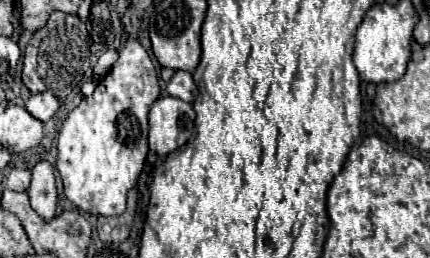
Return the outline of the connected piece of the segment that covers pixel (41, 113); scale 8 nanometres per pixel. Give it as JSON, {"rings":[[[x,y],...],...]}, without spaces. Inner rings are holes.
{"rings":[[[50,92],[34,94],[34,96],[30,96],[30,98],[26,100],[24,108],[26,108],[34,118],[38,118],[38,120],[42,120],[42,122],[48,122],[48,120],[54,116],[54,112],[58,110],[58,98],[56,98],[54,94],[50,94]]]}

